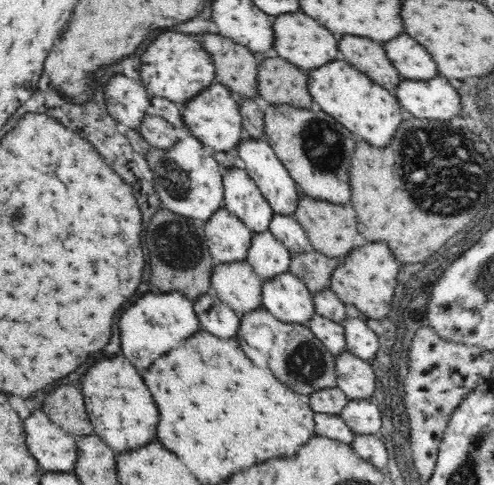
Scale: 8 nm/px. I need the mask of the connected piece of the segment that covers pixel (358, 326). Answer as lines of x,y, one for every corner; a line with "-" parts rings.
346,317
340,324
344,328
344,349
360,359
372,360
378,351
378,337
367,323
359,318

